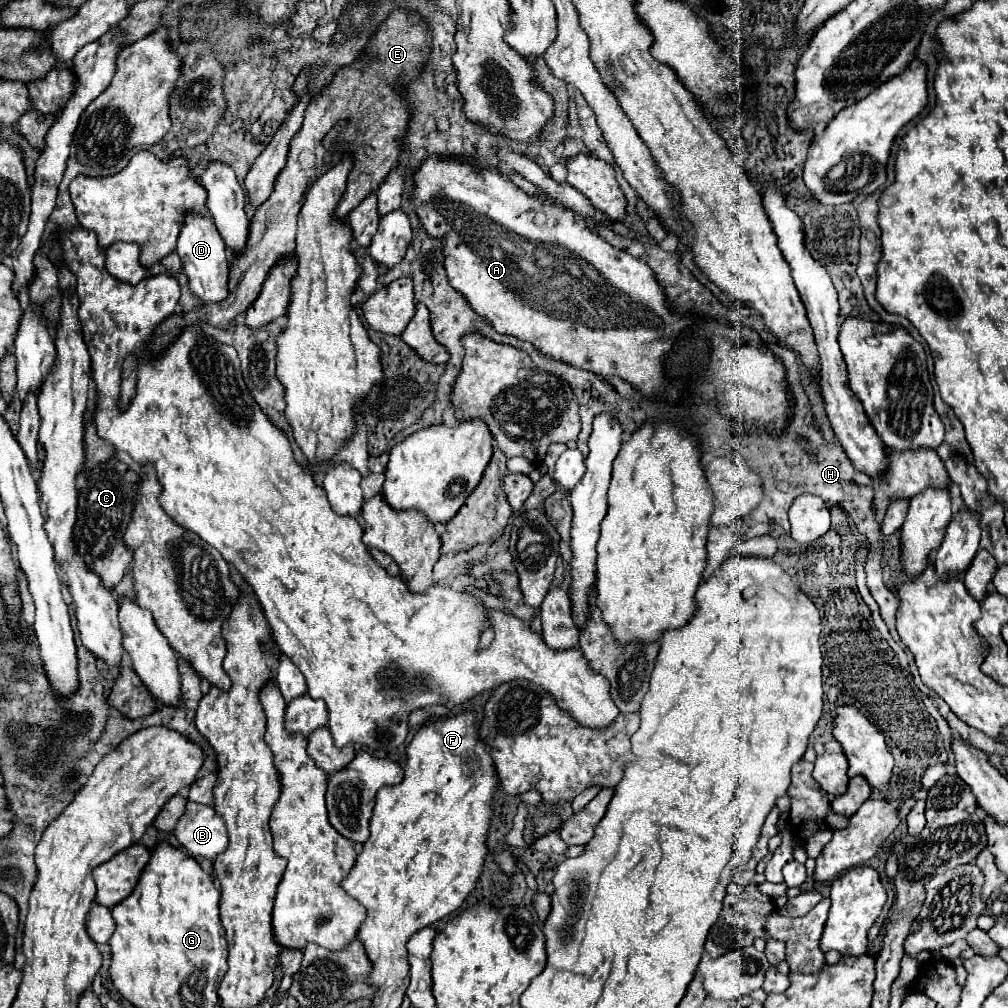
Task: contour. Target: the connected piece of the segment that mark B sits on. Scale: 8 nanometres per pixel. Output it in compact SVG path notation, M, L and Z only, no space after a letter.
M187 802L187 812L175 826L179 844L191 856L203 856L215 860L219 852L227 848L227 826L213 806Z

